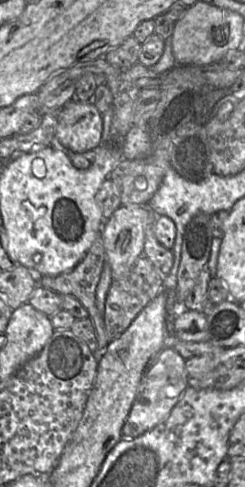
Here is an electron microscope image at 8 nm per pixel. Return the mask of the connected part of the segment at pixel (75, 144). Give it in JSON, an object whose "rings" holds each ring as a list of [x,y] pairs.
{"rings":[[[75,98],[58,111],[56,141],[67,151],[84,153],[102,144],[103,117],[92,101],[82,102]]]}

